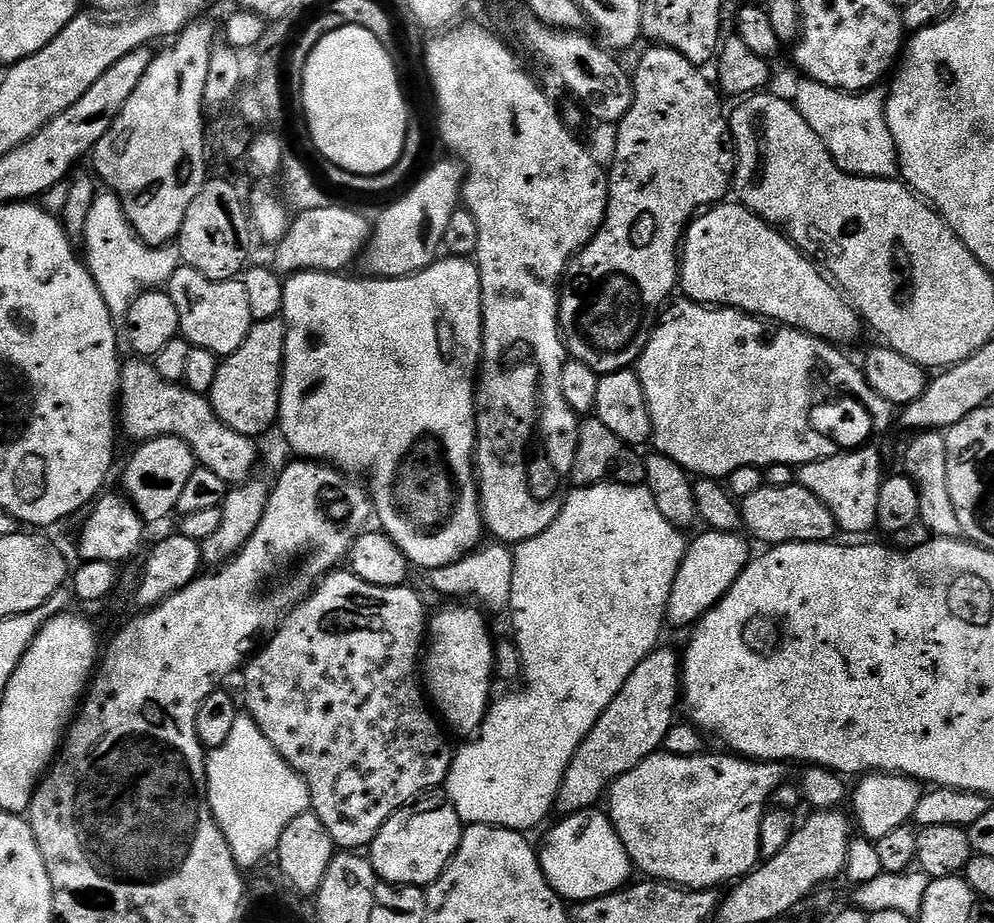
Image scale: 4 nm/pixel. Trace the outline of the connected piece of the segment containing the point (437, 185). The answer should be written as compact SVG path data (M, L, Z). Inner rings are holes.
M448 160L434 165L401 200L394 201L381 214L377 224L375 221L368 247L362 256L373 277L397 280L413 276L436 263L442 252L446 225L461 203L464 183L461 165Z

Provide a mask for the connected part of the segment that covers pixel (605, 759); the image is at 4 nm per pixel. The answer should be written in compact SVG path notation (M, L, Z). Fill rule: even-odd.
M665 646L657 647L655 652L650 653L638 666L634 668L634 674L626 678L626 686L618 690L618 698L610 702L610 706L598 718L594 730L586 734L582 746L574 754L570 766L564 775L564 785L560 787L560 794L556 798L555 811L560 814L571 814L573 812L587 812L595 809L596 804L605 799L609 788L620 776L630 770L634 770L639 763L642 763L650 755L661 751L664 739L672 728L672 719L676 716L676 708L682 704L682 660Z

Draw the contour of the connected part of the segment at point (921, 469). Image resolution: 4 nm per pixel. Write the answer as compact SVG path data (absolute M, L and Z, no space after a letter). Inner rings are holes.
M920 430L908 444L904 452L903 475L914 482L914 490L918 490L918 510L921 525L932 531L933 537L941 540L959 540L964 536L962 522L958 522L958 514L954 510L954 501L950 499L950 477L946 470L948 461L948 442L945 433L940 430Z

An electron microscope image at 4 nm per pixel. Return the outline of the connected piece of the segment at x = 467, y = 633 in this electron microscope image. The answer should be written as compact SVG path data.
M464 602L449 605L433 620L431 617L426 632L426 655L422 660L422 684L443 723L464 736L460 738L471 738L479 732L493 699L496 646L494 636L488 633L489 617L479 607Z

